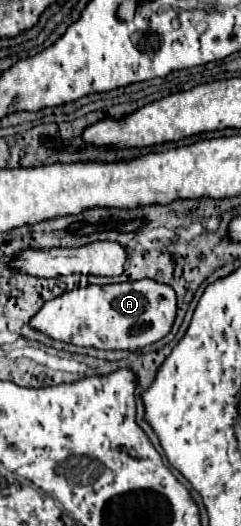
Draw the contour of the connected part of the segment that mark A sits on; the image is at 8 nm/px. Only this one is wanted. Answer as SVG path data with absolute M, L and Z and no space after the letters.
M152 279L114 283L114 285L86 285L68 291L48 303L32 317L30 325L52 339L66 343L96 347L96 349L128 349L150 345L166 337L176 319L176 293L164 283Z

